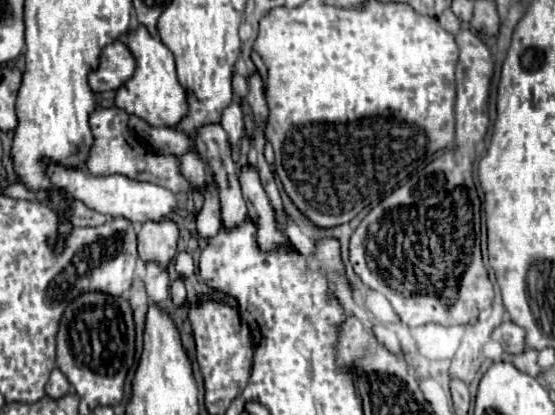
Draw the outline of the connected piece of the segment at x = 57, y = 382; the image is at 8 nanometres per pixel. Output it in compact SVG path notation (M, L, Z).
M55 368L55 370L51 372L51 378L49 378L47 386L45 386L45 392L47 392L47 396L51 396L51 398L61 398L61 396L65 396L67 392L71 392L71 384L69 384L69 380L63 376L63 372L61 372L59 368Z

